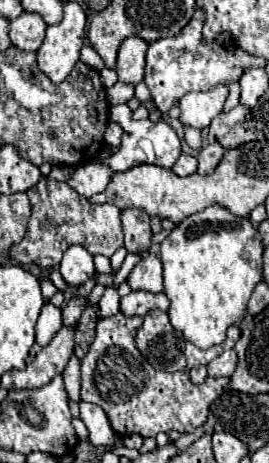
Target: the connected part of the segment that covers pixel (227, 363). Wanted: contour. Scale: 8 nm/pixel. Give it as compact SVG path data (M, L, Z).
M226 349L220 357L208 363L208 375L210 377L230 377L236 369L236 351Z

